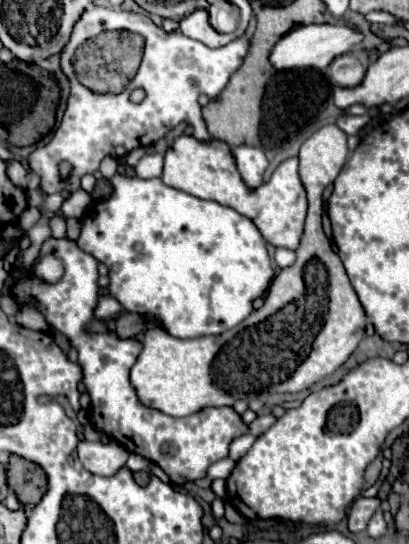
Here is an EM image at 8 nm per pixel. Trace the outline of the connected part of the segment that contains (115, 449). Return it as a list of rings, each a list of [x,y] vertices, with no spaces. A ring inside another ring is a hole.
[[[80,440],[78,442],[78,460],[80,464],[98,476],[112,476],[118,468],[122,468],[126,464],[128,452],[118,444],[118,442],[88,442],[88,440]]]

